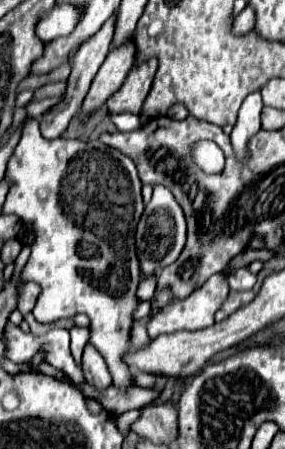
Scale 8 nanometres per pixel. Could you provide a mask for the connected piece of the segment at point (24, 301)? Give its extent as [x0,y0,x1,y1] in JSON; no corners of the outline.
[17,282,41,314]

